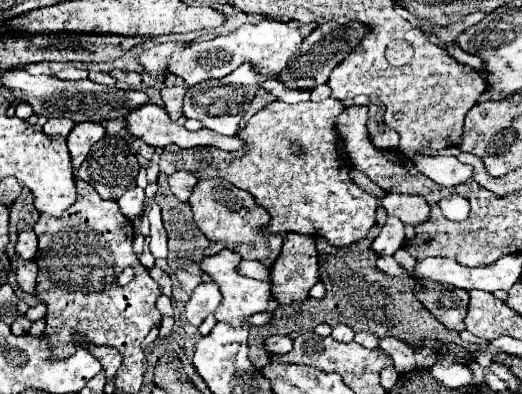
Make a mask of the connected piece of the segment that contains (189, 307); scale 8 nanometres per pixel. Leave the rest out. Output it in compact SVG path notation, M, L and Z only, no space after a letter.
M203 282L195 288L193 296L185 304L185 316L193 326L199 326L207 314L213 314L217 304L221 302L221 292L217 284Z

